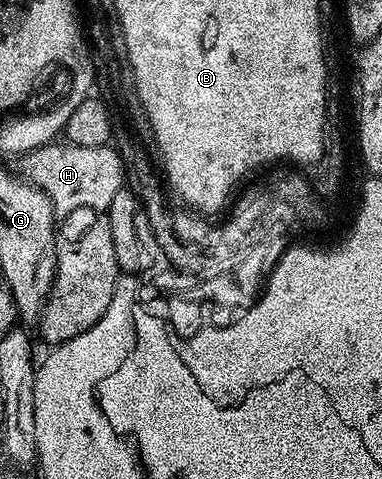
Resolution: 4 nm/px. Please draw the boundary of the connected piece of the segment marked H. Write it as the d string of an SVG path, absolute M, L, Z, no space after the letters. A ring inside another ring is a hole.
M57 140L47 146L34 148L29 154L23 155L19 162L20 177L43 190L52 205L52 213L57 216L75 210L107 211L110 200L114 200L114 192L125 185L123 162L119 152L111 145L82 148Z

